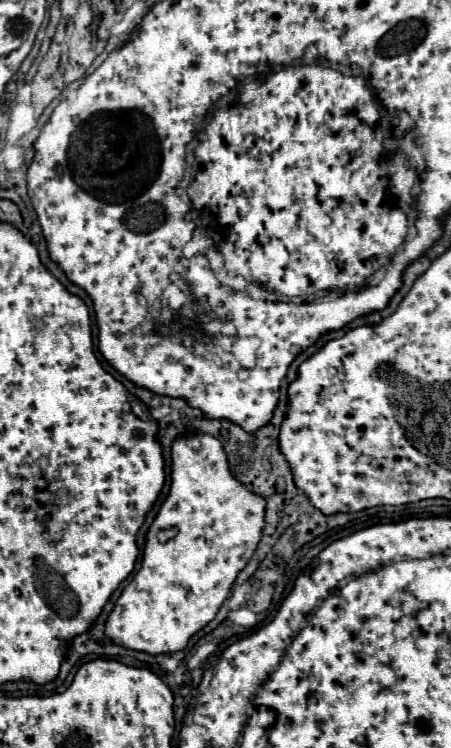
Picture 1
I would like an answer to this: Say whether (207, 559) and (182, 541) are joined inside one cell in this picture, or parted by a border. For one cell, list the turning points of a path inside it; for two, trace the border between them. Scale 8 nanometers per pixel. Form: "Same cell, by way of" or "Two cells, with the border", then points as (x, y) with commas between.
Same cell, by way of (192, 552)

